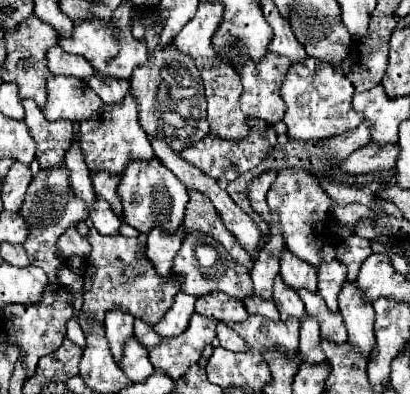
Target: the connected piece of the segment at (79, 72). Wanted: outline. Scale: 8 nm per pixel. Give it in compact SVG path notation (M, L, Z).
M53 46L53 50L49 50L49 70L51 70L51 74L75 76L79 80L85 80L85 78L97 74L97 70L91 66L91 62L87 62L81 56L65 52L61 46Z

